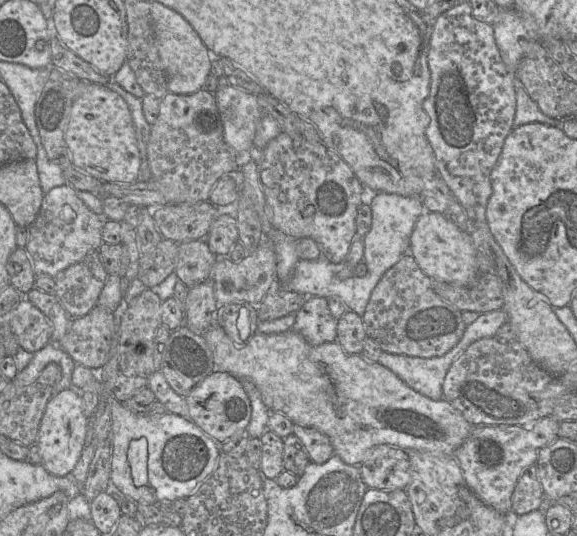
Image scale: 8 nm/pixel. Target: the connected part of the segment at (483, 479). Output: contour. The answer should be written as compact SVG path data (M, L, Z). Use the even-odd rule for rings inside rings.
M551 416L528 426L474 426L468 438L453 456L473 493L486 505L506 515L511 509L511 496L523 471L536 464L539 451L558 439L560 422Z

